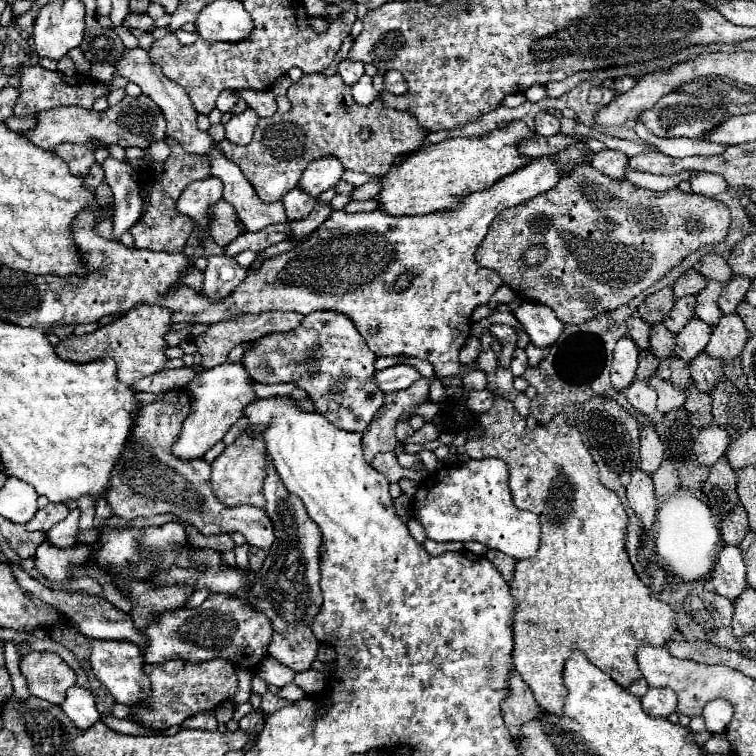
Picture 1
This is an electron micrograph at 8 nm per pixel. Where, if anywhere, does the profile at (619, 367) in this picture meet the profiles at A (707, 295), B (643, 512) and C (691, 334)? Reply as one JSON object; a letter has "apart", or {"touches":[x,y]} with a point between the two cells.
{"A":"apart","B":"apart","C":"apart"}

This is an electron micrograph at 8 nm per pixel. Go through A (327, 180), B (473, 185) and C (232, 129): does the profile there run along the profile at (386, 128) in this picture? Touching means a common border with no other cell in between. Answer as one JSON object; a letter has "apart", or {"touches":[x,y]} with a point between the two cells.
{"A":{"touches":[317,159]},"B":{"touches":[416,149]},"C":{"touches":[249,141]}}

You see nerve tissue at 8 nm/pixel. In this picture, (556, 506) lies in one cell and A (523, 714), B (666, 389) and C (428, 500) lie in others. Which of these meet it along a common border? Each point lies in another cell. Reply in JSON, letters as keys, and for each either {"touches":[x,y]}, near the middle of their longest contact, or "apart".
{"A":{"touches":[529,688]},"B":"apart","C":{"touches":[514,502]}}

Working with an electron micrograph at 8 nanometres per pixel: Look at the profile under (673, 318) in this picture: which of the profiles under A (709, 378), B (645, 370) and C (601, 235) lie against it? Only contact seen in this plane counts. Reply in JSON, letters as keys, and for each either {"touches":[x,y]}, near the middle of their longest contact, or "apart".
{"A":"apart","B":"apart","C":"apart"}

